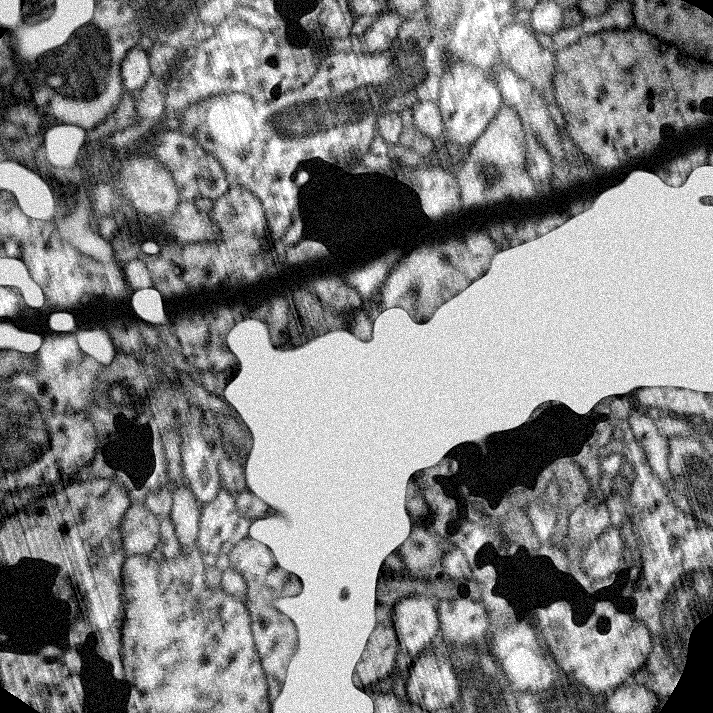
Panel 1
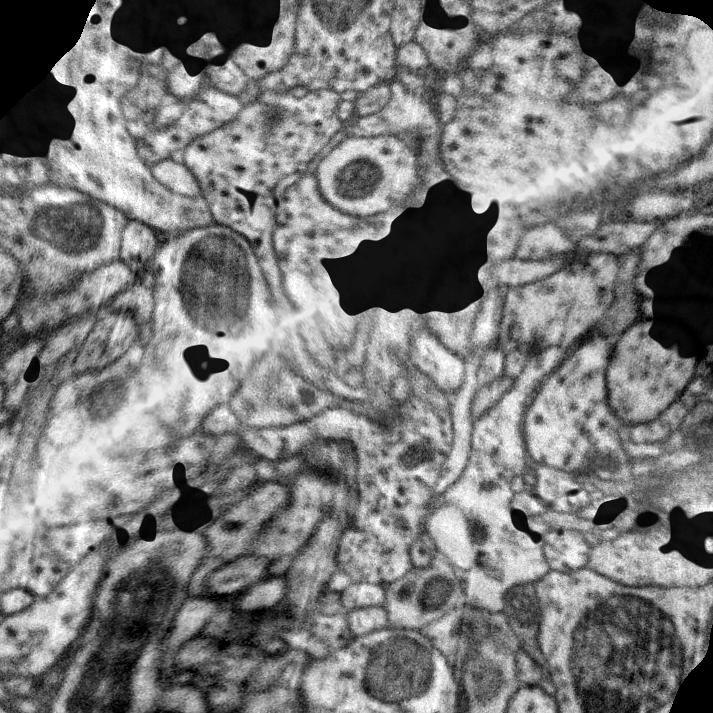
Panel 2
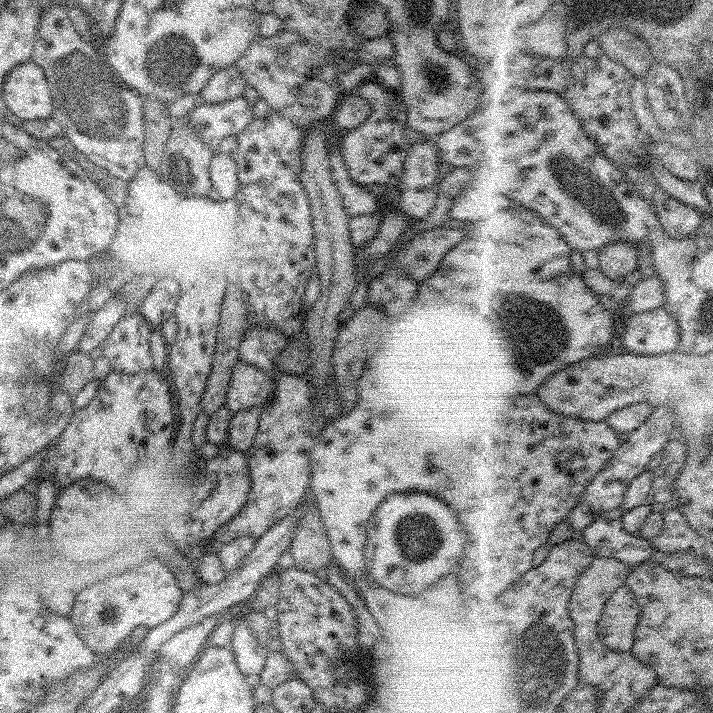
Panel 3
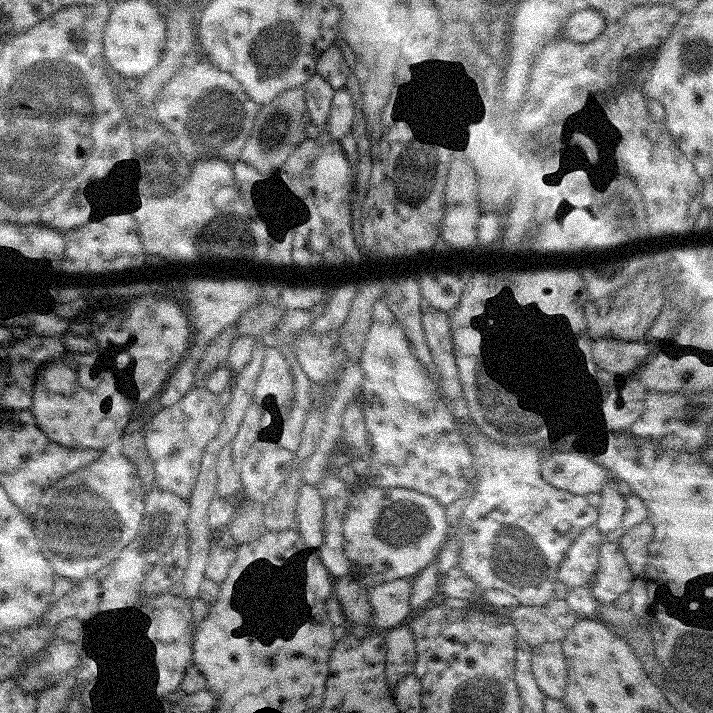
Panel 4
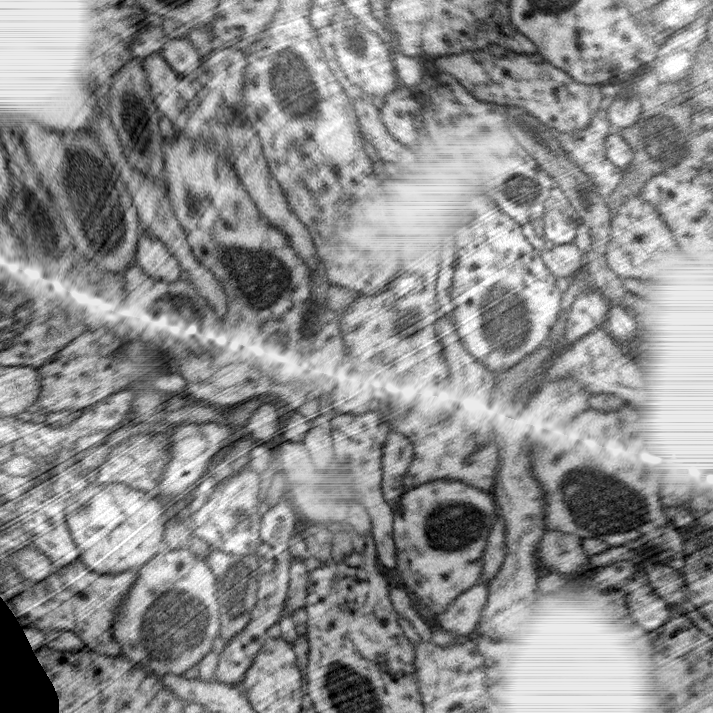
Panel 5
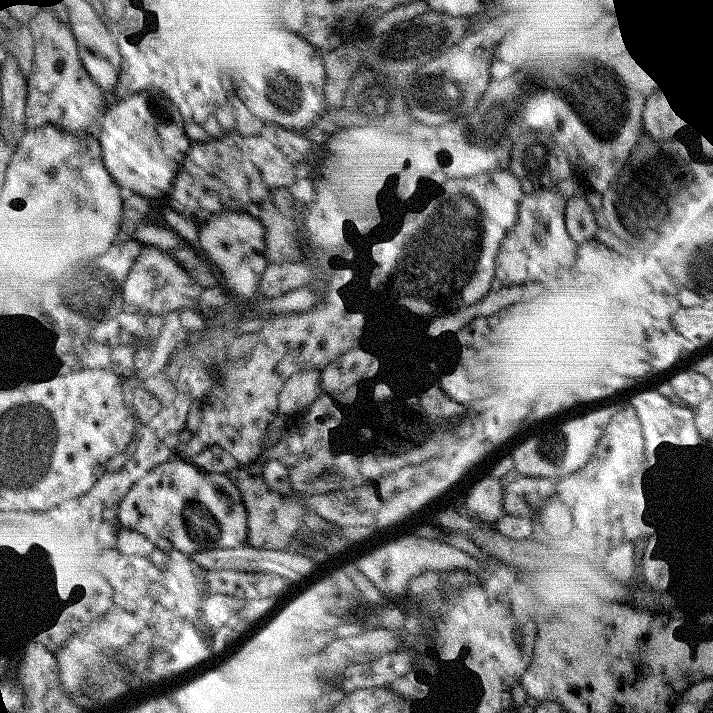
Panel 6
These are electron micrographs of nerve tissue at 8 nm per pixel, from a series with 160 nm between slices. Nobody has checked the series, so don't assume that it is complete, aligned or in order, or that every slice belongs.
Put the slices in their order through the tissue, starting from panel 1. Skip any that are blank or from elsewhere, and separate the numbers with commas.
1, 3, 2, 4, 5, 6

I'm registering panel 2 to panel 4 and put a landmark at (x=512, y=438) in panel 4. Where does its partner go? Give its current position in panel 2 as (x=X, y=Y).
(x=231, y=234)

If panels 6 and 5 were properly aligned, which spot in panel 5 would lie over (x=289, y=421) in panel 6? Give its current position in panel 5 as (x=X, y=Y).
(x=384, y=411)

